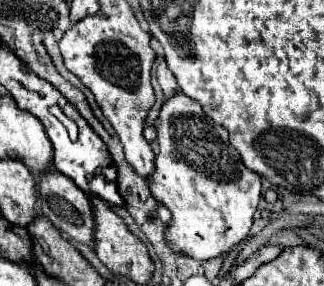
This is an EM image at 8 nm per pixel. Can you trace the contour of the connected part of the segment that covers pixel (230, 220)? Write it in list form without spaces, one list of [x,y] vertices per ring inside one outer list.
[[[176,93],[164,103],[156,131],[160,141],[160,153],[156,155],[156,171],[154,177],[148,181],[148,187],[154,199],[166,205],[172,213],[172,221],[166,225],[164,231],[166,243],[176,253],[188,255],[198,261],[208,261],[218,255],[230,253],[230,249],[236,247],[252,227],[252,217],[262,193],[260,177],[242,163],[240,153],[228,141],[226,129],[210,121],[204,115],[202,107],[184,93]]]

